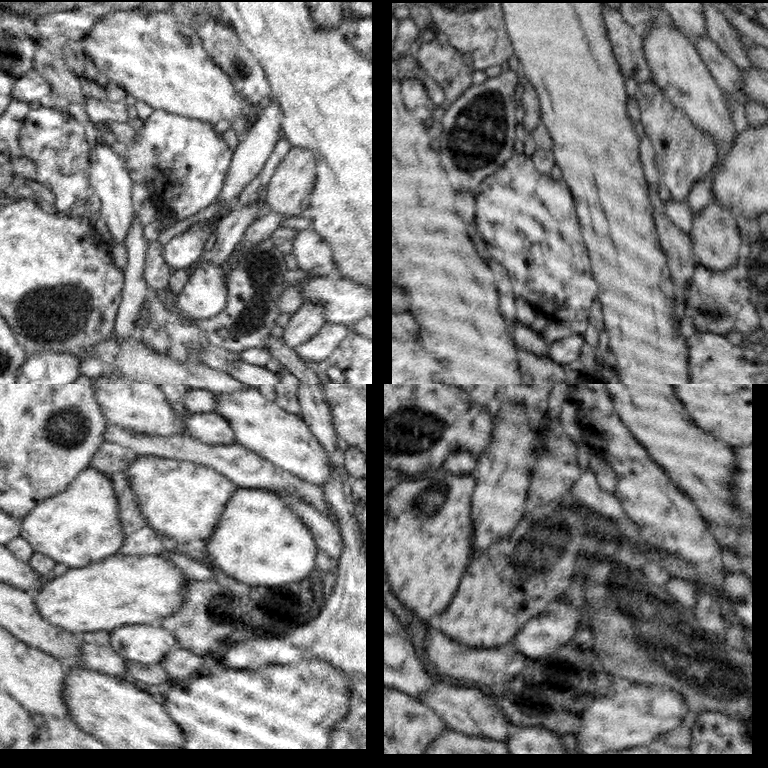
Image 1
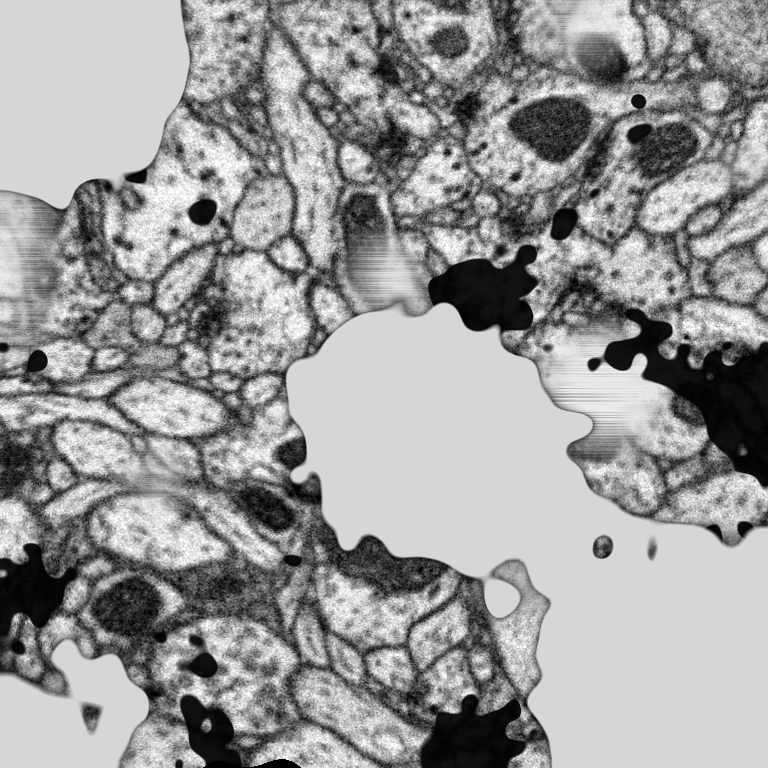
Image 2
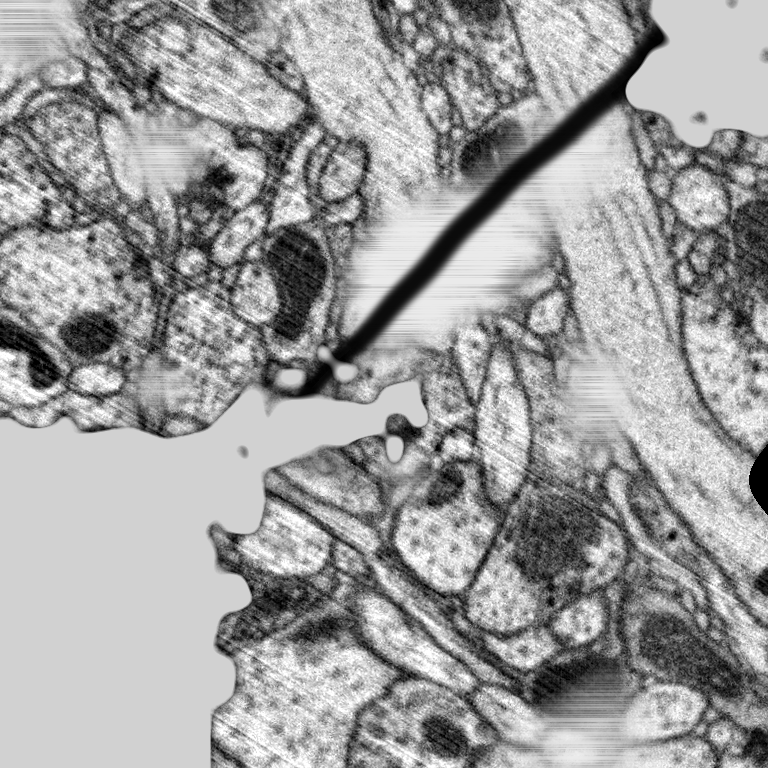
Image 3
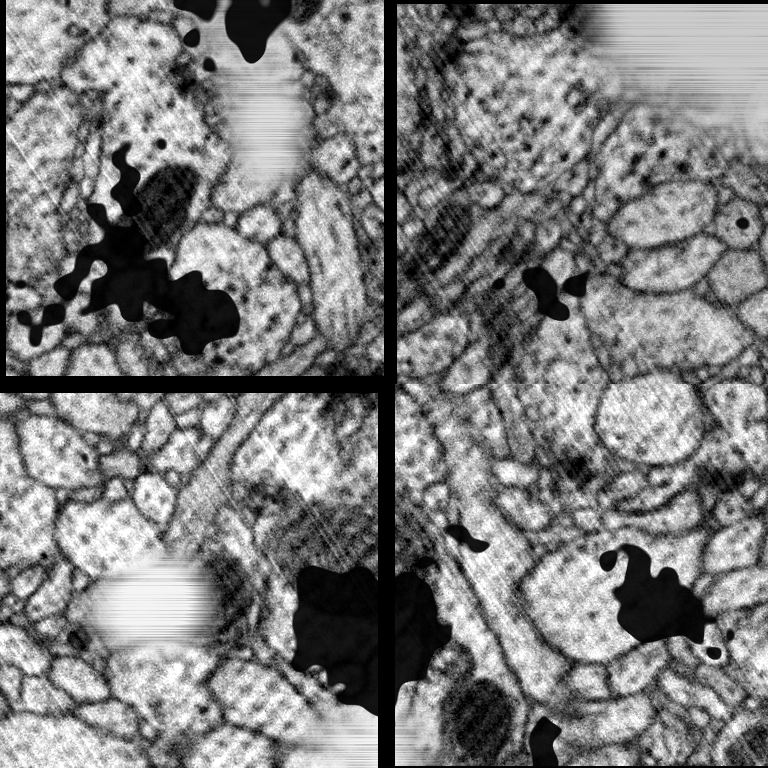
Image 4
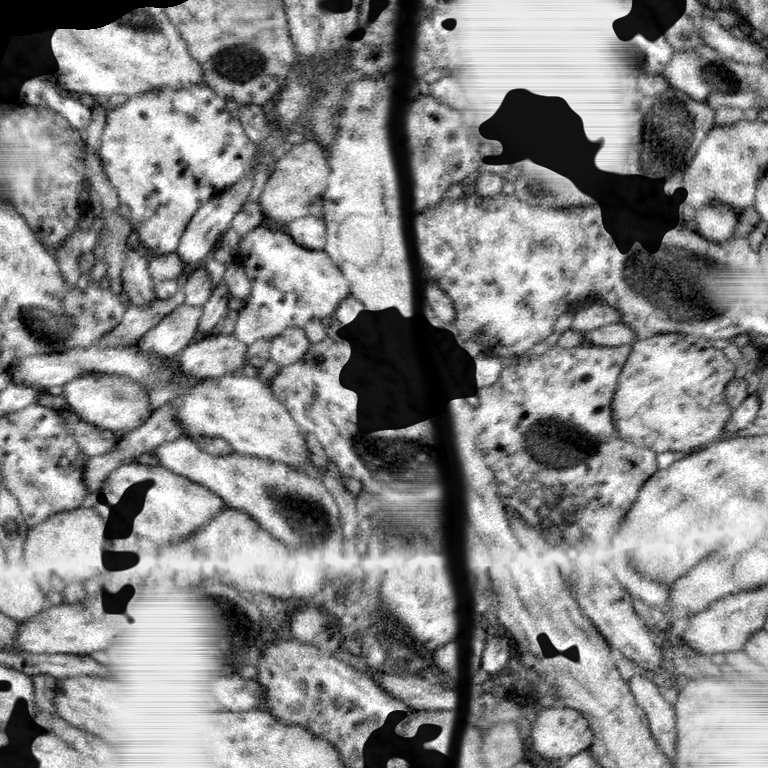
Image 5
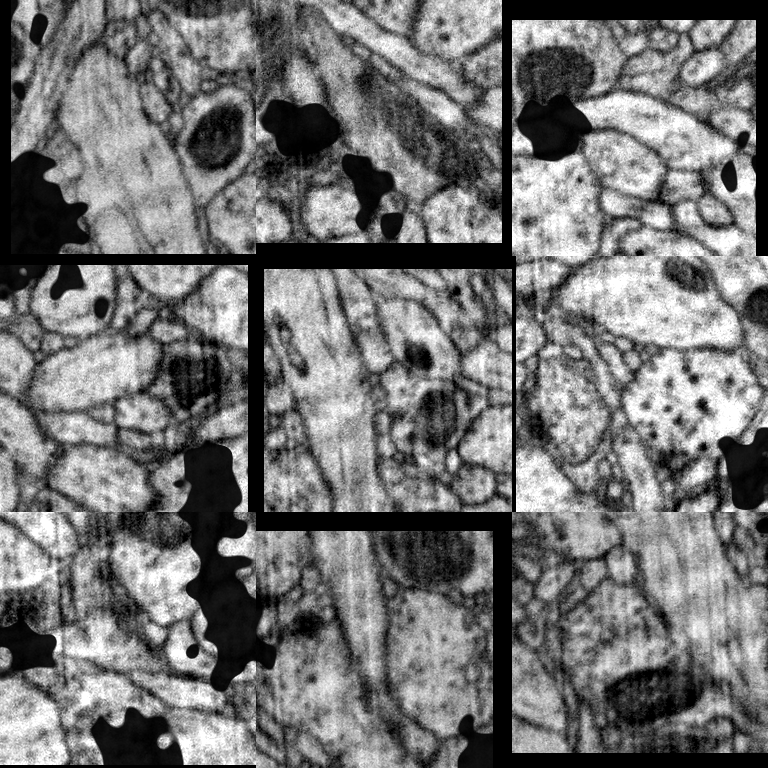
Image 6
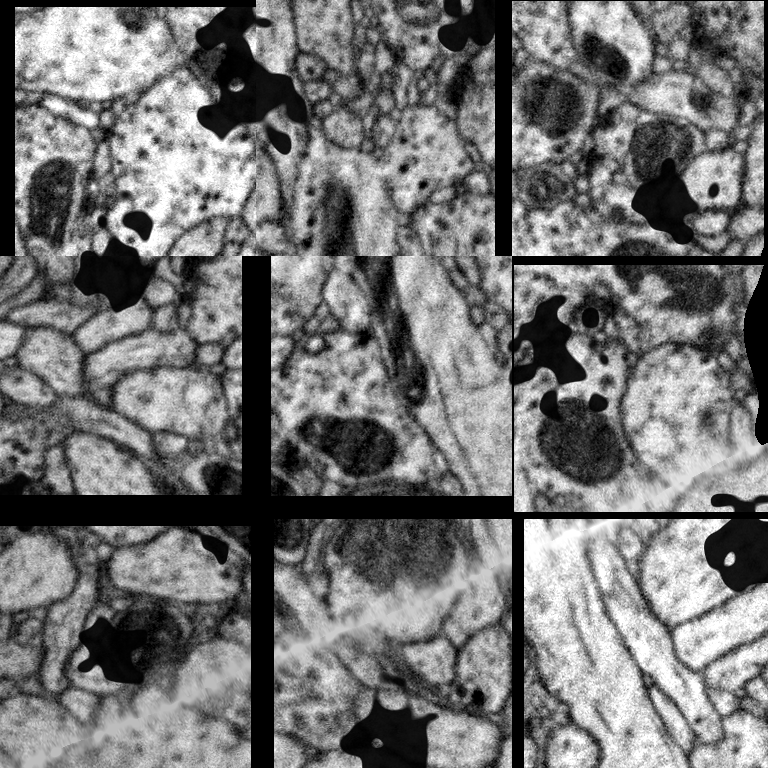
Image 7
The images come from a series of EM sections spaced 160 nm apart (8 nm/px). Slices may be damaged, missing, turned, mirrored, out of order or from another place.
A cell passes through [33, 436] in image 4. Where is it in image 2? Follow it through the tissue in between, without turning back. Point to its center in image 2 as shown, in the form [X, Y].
[97, 451]

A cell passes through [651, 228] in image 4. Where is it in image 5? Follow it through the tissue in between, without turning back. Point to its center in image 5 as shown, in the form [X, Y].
[727, 167]

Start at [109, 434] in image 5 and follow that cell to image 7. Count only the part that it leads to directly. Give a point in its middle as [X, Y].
[21, 386]

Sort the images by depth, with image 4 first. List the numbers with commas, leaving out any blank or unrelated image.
4, 2, 7, 5, 6, 1, 3

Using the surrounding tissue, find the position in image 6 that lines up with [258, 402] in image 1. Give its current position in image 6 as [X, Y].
[532, 662]

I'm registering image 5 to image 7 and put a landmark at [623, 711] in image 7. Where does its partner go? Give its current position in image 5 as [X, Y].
[589, 694]

